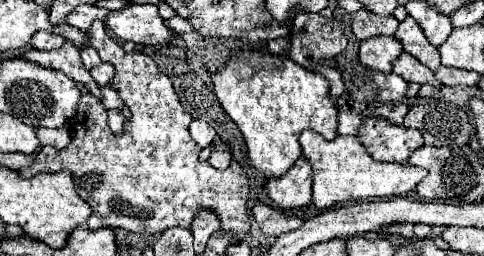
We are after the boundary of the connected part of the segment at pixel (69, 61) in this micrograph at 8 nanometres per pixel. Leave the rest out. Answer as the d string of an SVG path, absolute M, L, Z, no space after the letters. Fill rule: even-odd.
M70 40L64 42L62 48L58 50L30 50L30 52L24 52L22 58L30 60L30 62L36 62L44 68L52 68L52 70L60 70L64 72L68 78L72 78L74 82L80 82L88 88L88 92L92 92L98 100L102 98L102 92L100 92L100 86L92 80L90 72L84 68L82 60L80 60L80 52L78 52L78 46L72 44Z

